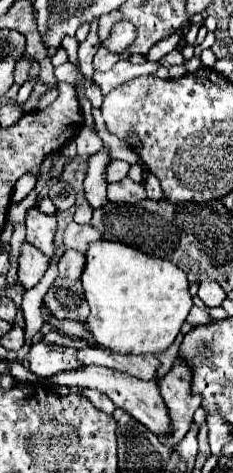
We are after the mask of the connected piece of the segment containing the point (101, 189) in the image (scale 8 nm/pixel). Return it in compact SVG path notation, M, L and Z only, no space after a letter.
M105 149L95 153L89 159L89 169L85 177L85 199L87 203L97 209L107 203L107 181L105 181L105 167L109 163L109 155Z

